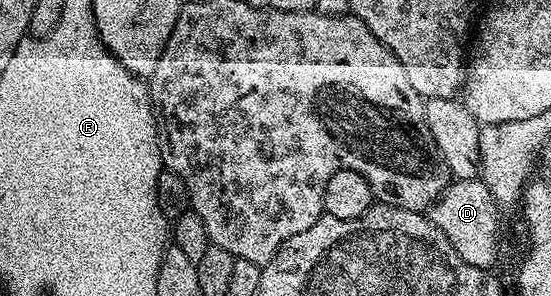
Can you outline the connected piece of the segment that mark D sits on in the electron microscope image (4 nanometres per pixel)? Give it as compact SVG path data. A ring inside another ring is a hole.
M481 179L474 181L452 180L439 200L430 210L431 222L449 239L453 251L465 259L465 263L473 263L473 267L490 270L495 256L499 253L499 216L501 210L495 204L489 187Z

